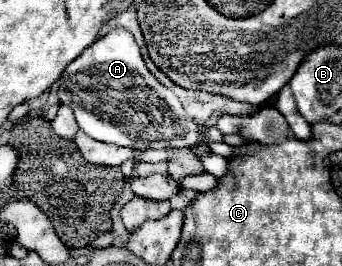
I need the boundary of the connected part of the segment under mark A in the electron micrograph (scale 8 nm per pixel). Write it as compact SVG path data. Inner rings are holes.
M112 27L110 33L96 39L78 59L74 59L64 69L58 95L60 103L72 107L80 129L102 143L114 143L120 147L148 151L164 147L188 147L194 141L198 141L198 125L186 117L178 97L148 71L136 39L124 27Z

